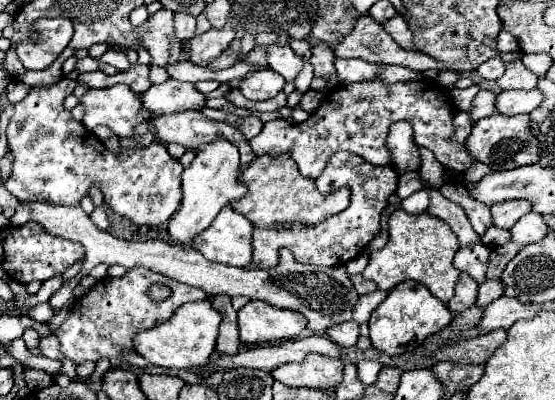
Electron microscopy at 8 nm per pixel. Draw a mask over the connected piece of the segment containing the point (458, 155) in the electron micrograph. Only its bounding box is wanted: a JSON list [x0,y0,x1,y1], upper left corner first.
[249,79,475,179]

